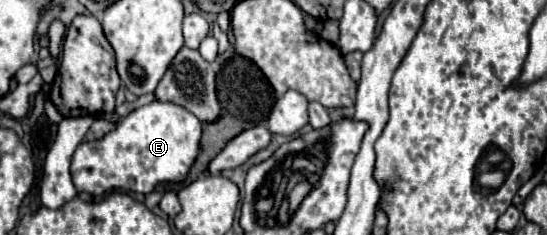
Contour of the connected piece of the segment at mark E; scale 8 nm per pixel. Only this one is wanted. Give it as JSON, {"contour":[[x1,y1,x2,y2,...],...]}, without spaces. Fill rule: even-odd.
{"contour":[[151,101,149,105,137,107,131,111,115,131,107,133,99,141,81,143,75,149,73,161,71,161,71,177,77,193,89,193,89,195,105,195,109,191,121,189,121,191,133,191,133,193,151,193,159,183,163,181,181,181,189,173,189,167,193,165,197,153,199,153,199,139,201,139,201,121,193,117,187,109,181,109,181,105,173,105,169,101]]}

